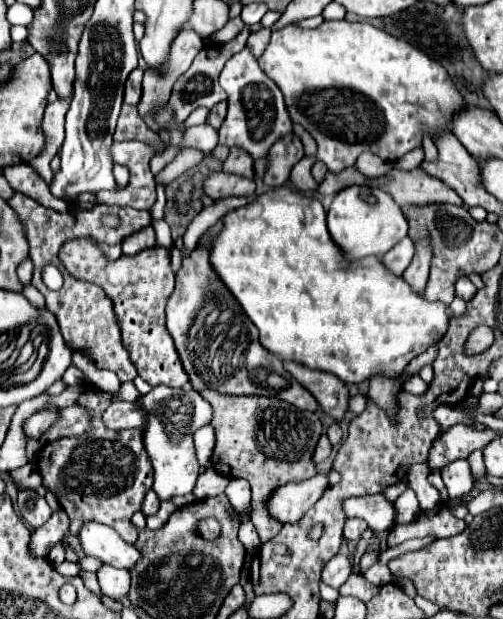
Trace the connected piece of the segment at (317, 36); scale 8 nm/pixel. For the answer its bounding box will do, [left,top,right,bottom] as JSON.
[258,21,464,191]

